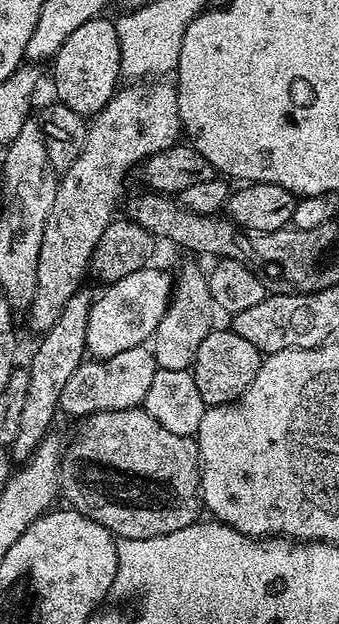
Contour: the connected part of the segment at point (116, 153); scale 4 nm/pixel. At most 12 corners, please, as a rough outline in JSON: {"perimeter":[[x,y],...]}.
{"perimeter":[[174,83],[120,87],[45,222],[27,324],[48,332],[107,224],[102,192],[180,139]]}

